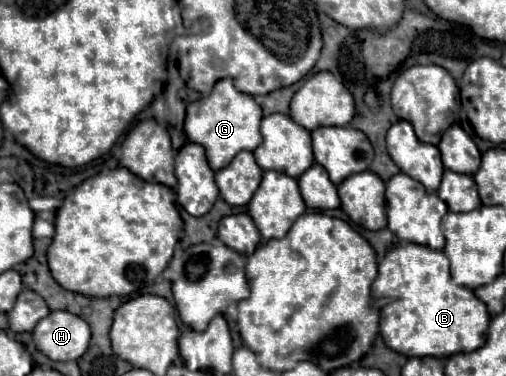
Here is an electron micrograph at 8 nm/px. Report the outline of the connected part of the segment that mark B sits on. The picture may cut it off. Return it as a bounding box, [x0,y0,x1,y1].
[371,244,489,358]

